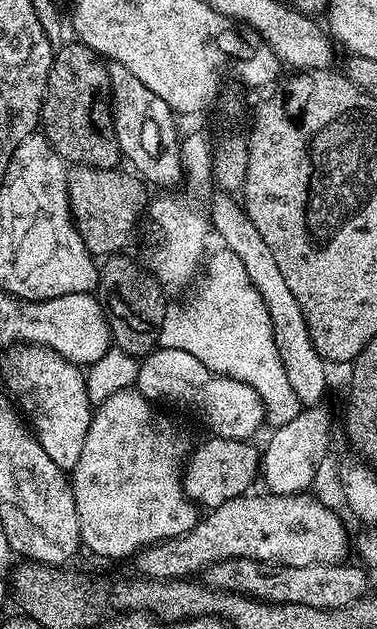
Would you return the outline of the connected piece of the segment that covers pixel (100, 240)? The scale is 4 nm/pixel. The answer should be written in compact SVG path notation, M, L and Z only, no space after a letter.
M82 164L72 165L68 169L67 195L71 218L85 248L93 256L111 256L122 251L119 249L126 244L127 237L134 232L135 225L139 222L139 217L142 214L144 217L148 209L148 187L134 173L124 170L106 170Z

